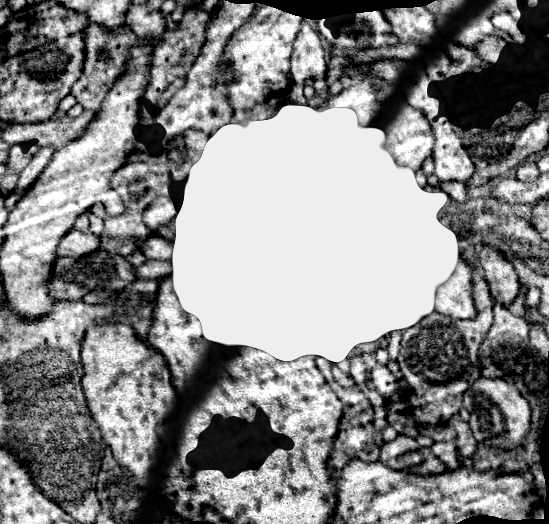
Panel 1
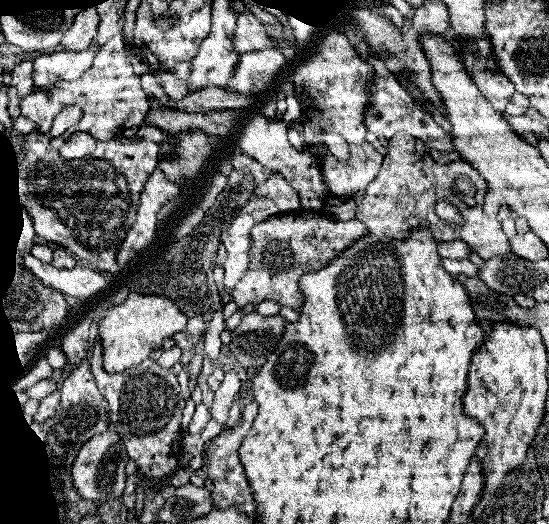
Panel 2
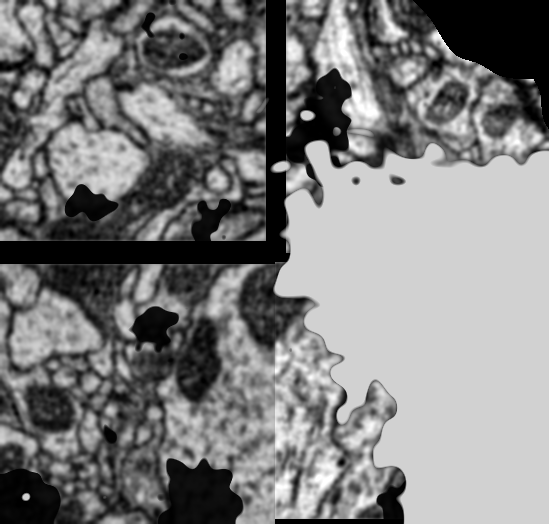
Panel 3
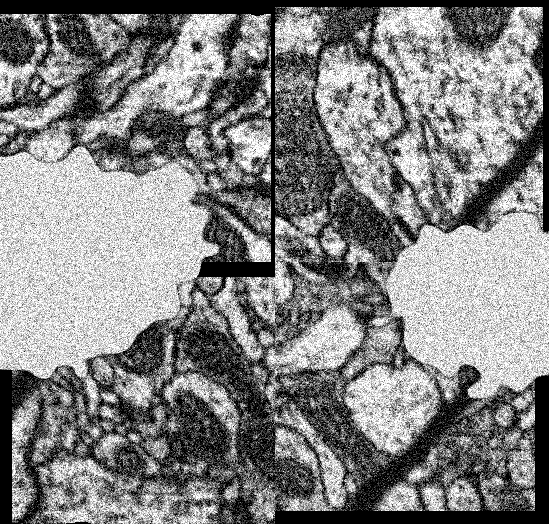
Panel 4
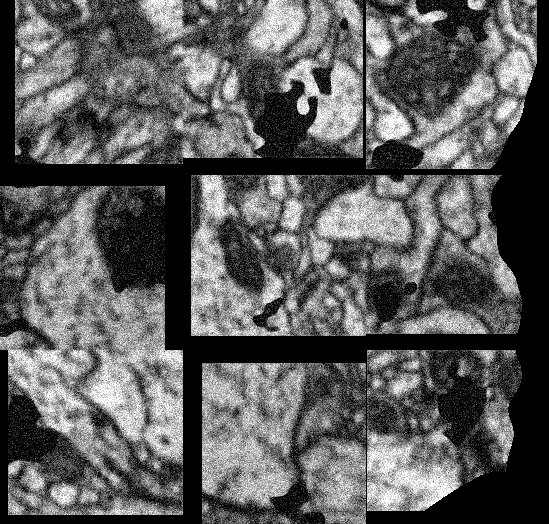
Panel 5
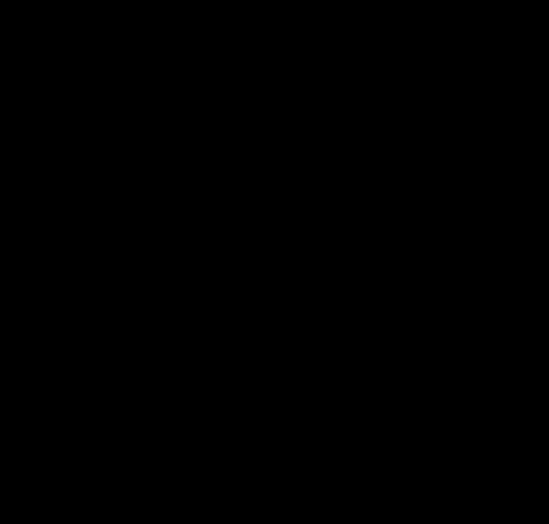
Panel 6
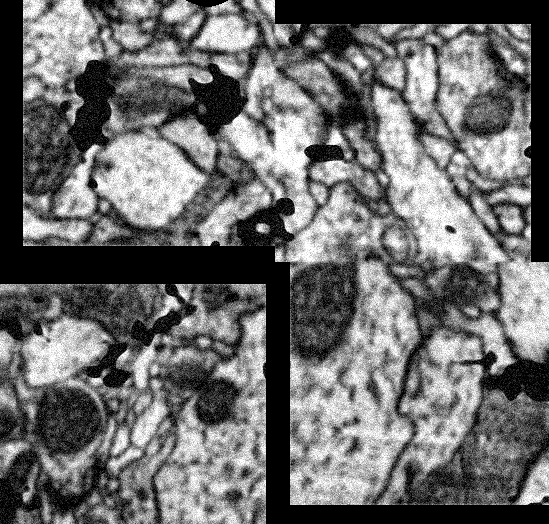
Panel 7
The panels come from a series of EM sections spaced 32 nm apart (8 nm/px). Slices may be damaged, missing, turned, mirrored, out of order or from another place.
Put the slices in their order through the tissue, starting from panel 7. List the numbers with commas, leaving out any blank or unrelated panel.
7, 2, 1, 4, 3, 5

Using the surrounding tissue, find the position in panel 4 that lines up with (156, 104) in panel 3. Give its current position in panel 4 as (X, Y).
(338, 324)

